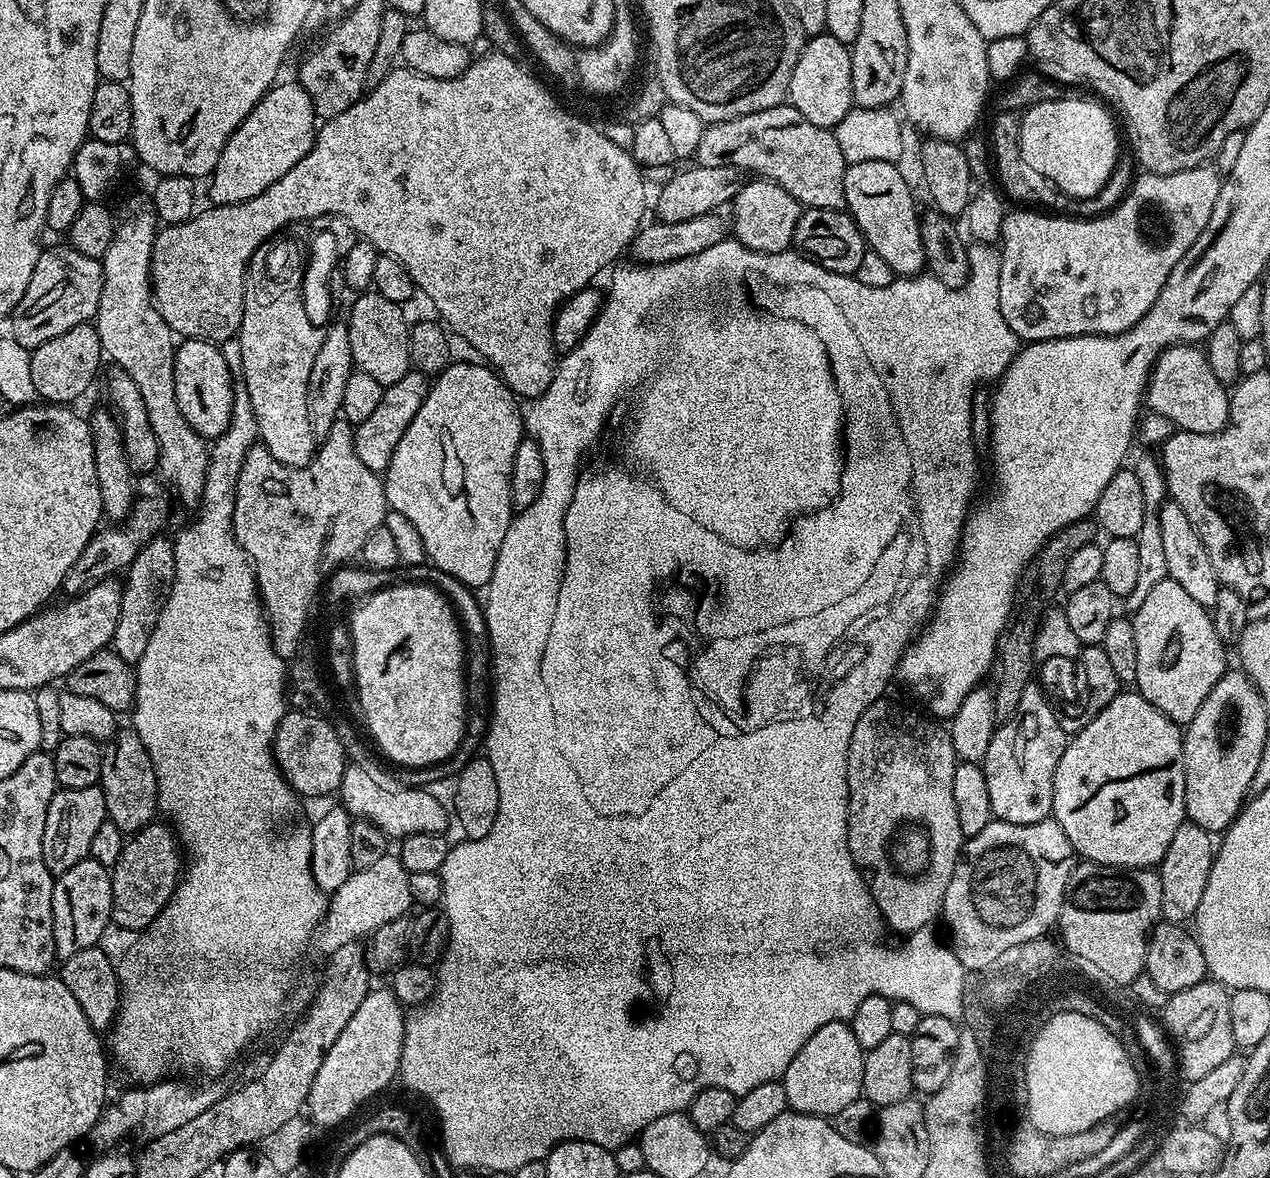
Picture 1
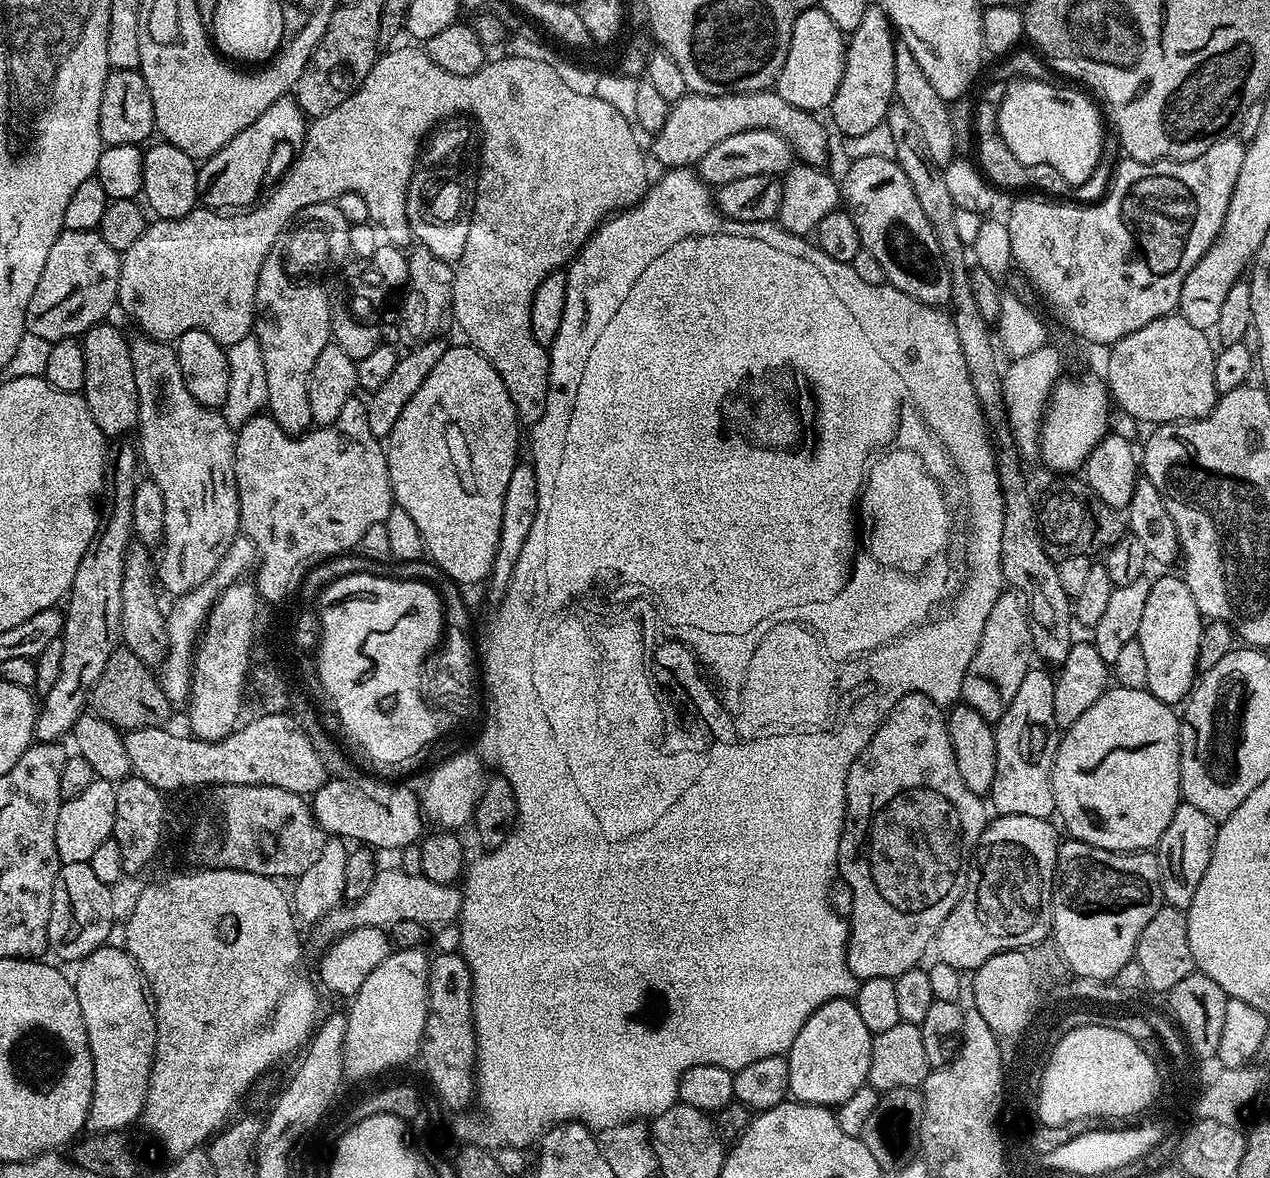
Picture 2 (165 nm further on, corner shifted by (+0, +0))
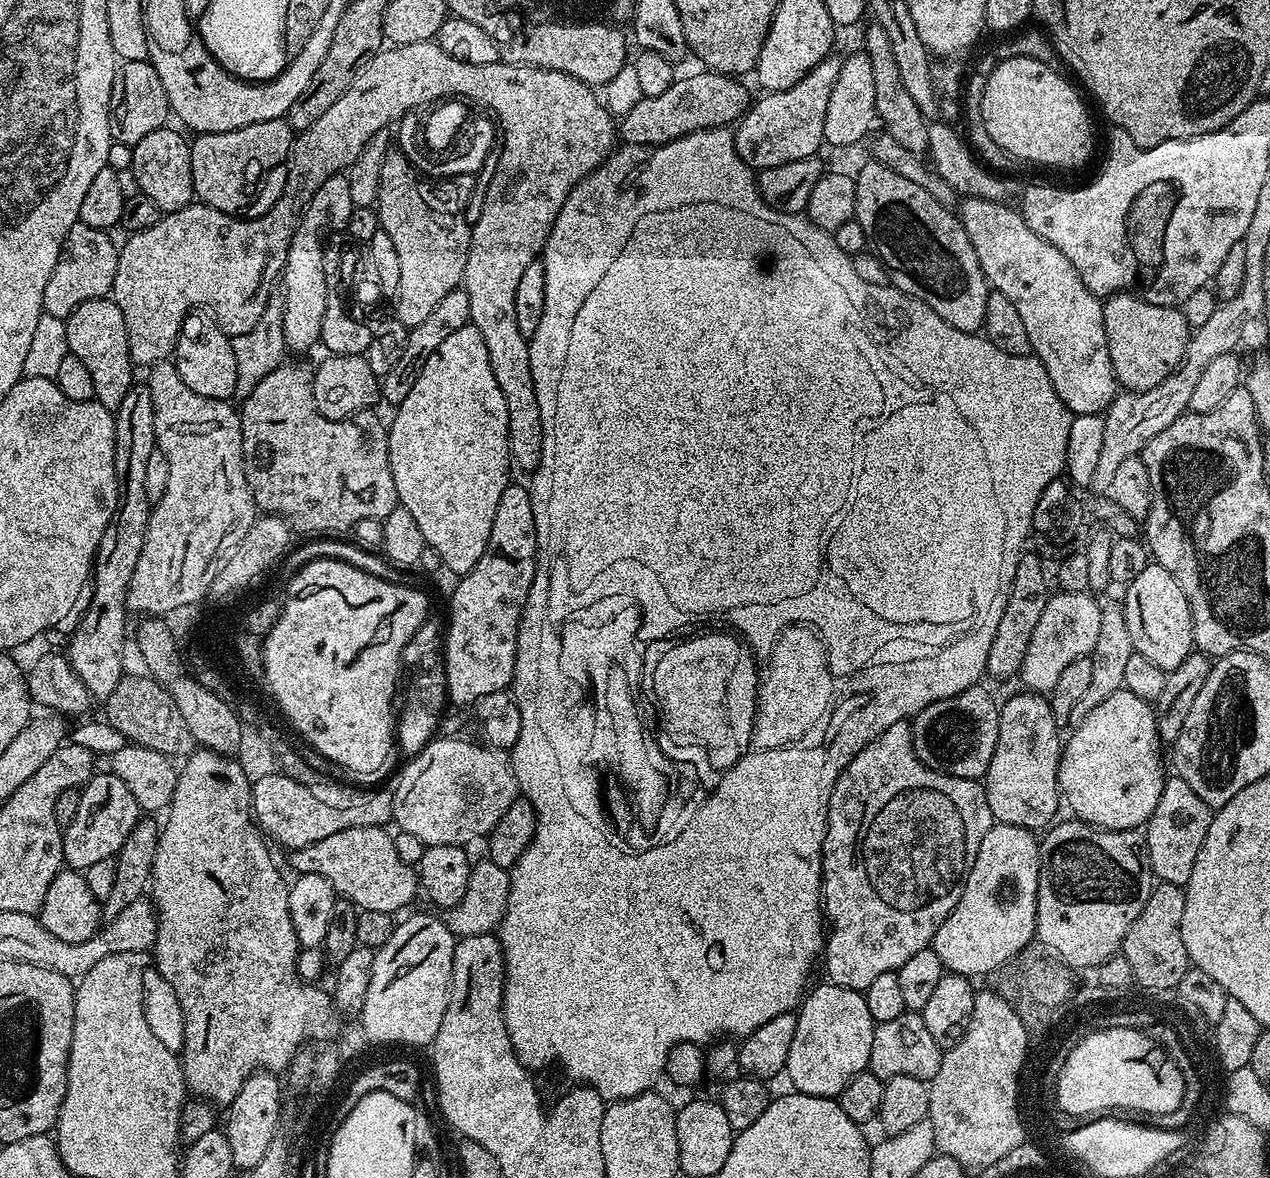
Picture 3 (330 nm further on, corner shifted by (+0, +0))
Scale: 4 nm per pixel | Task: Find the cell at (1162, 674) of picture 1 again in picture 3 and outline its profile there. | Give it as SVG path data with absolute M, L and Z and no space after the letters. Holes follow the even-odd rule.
M1150 562L1134 582L1124 589L1122 607L1126 618L1126 627L1130 630L1132 651L1142 654L1142 658L1154 662L1164 673L1173 672L1192 651L1192 611L1190 602L1186 602L1186 594L1182 594L1182 586L1178 586L1178 578L1170 574L1161 564Z

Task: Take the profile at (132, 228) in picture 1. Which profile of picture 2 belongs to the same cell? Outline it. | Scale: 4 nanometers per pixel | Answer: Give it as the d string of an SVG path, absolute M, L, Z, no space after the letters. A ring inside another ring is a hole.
M143 334L137 337L137 340L131 341L130 347L134 362L134 382L138 382L138 456L143 467L144 464L148 467L147 475L158 482L158 490L162 490L162 503L166 505L164 538L154 576L163 591L165 588L172 598L179 598L202 586L202 582L214 574L218 562L222 562L226 550L230 550L240 532L238 490L234 482L236 432L226 422L223 411L202 406L194 394L186 390L176 349L171 343L151 340Z

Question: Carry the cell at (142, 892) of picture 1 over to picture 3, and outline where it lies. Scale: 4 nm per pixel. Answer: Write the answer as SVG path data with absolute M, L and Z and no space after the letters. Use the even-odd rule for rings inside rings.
M354 826L350 830L338 830L338 834L330 834L330 838L322 838L322 842L308 844L305 848L297 848L291 853L292 864L300 874L318 874L330 882L337 897L348 900L357 909L366 911L384 911L399 914L412 899L418 896L418 872L411 864L402 861L393 840L393 833L387 827Z

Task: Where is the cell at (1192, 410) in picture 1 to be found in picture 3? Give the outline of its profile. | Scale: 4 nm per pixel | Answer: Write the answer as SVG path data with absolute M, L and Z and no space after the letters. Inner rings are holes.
M1127 292L1103 301L1106 342L1117 385L1130 392L1145 392L1162 382L1188 355L1190 325L1179 307L1151 304Z

